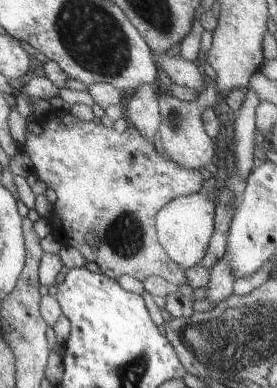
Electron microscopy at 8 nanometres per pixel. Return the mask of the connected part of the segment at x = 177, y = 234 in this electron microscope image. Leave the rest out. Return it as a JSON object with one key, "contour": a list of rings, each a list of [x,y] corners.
{"contour":[[[197,191],[169,201],[156,217],[156,231],[164,249],[168,251],[173,261],[183,265],[185,269],[199,264],[208,252],[214,232],[213,213],[215,213],[215,203]]]}

